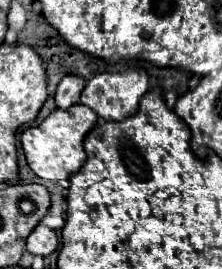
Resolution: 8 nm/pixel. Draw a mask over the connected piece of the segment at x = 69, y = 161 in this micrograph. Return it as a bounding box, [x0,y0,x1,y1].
[22,104,98,180]

